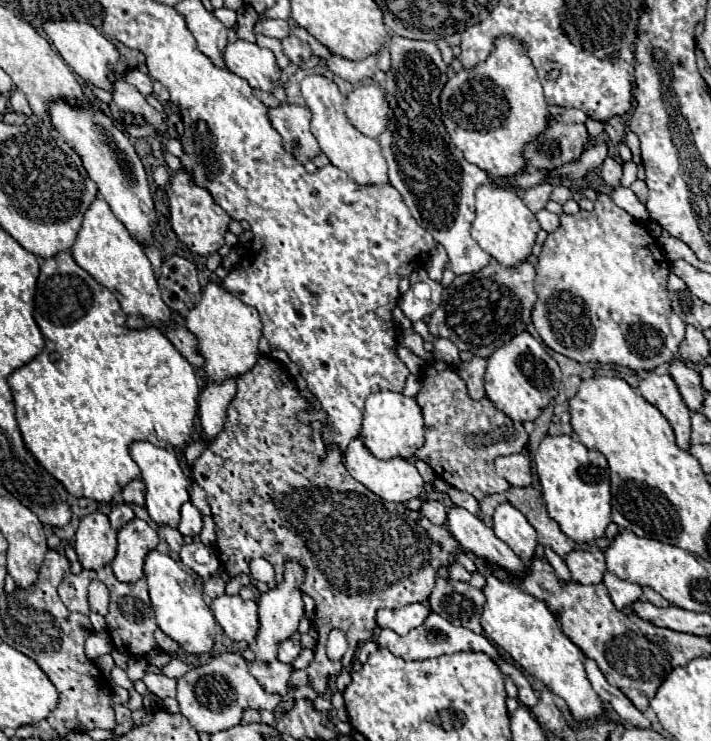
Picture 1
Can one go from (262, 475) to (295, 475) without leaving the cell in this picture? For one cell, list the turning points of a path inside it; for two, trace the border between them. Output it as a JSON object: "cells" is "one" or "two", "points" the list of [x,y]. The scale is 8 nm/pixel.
{"cells":"one","points":[[289,474]]}

